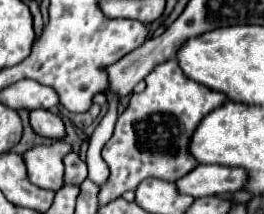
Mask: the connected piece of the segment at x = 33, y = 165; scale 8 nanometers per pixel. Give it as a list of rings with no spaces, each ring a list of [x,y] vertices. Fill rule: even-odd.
[[[57,141],[53,145],[37,145],[29,149],[23,159],[27,163],[31,183],[53,193],[59,191],[65,183],[63,155],[69,151],[71,147],[65,141]]]

